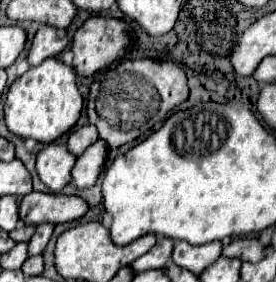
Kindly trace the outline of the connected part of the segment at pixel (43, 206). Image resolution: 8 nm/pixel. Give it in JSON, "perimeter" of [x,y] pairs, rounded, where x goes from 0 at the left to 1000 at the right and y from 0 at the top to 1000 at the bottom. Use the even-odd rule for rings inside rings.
{"perimeter":[[[105,684],[69,727],[69,777],[91,798],[156,791],[250,791],[279,784],[315,748],[315,720],[272,691],[192,691],[192,684]]]}

